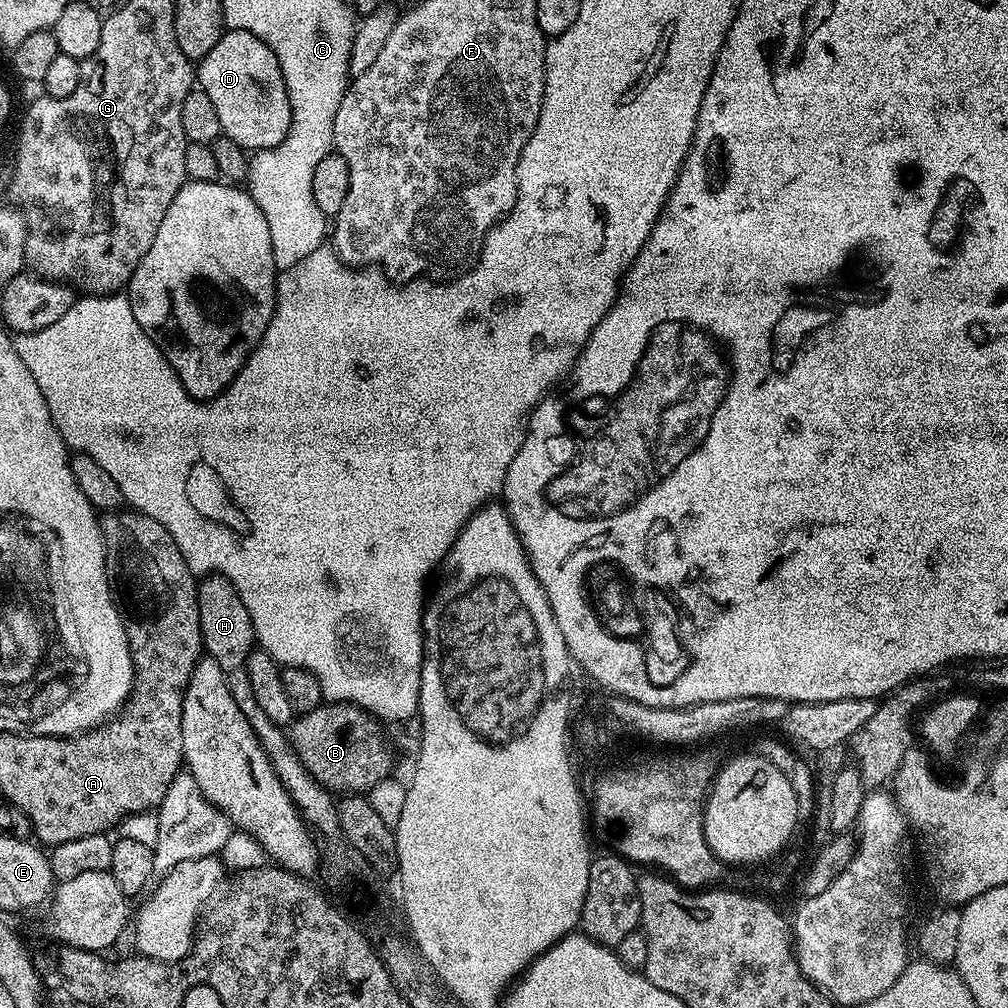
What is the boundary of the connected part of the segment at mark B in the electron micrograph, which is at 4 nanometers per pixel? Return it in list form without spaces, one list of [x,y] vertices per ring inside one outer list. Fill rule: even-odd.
[[[328,702],[323,706],[299,713],[293,719],[286,735],[292,749],[298,754],[302,766],[322,787],[333,794],[368,794],[378,782],[389,779],[388,771],[392,768],[392,752],[384,741],[381,721],[377,717],[361,710],[356,704]]]

